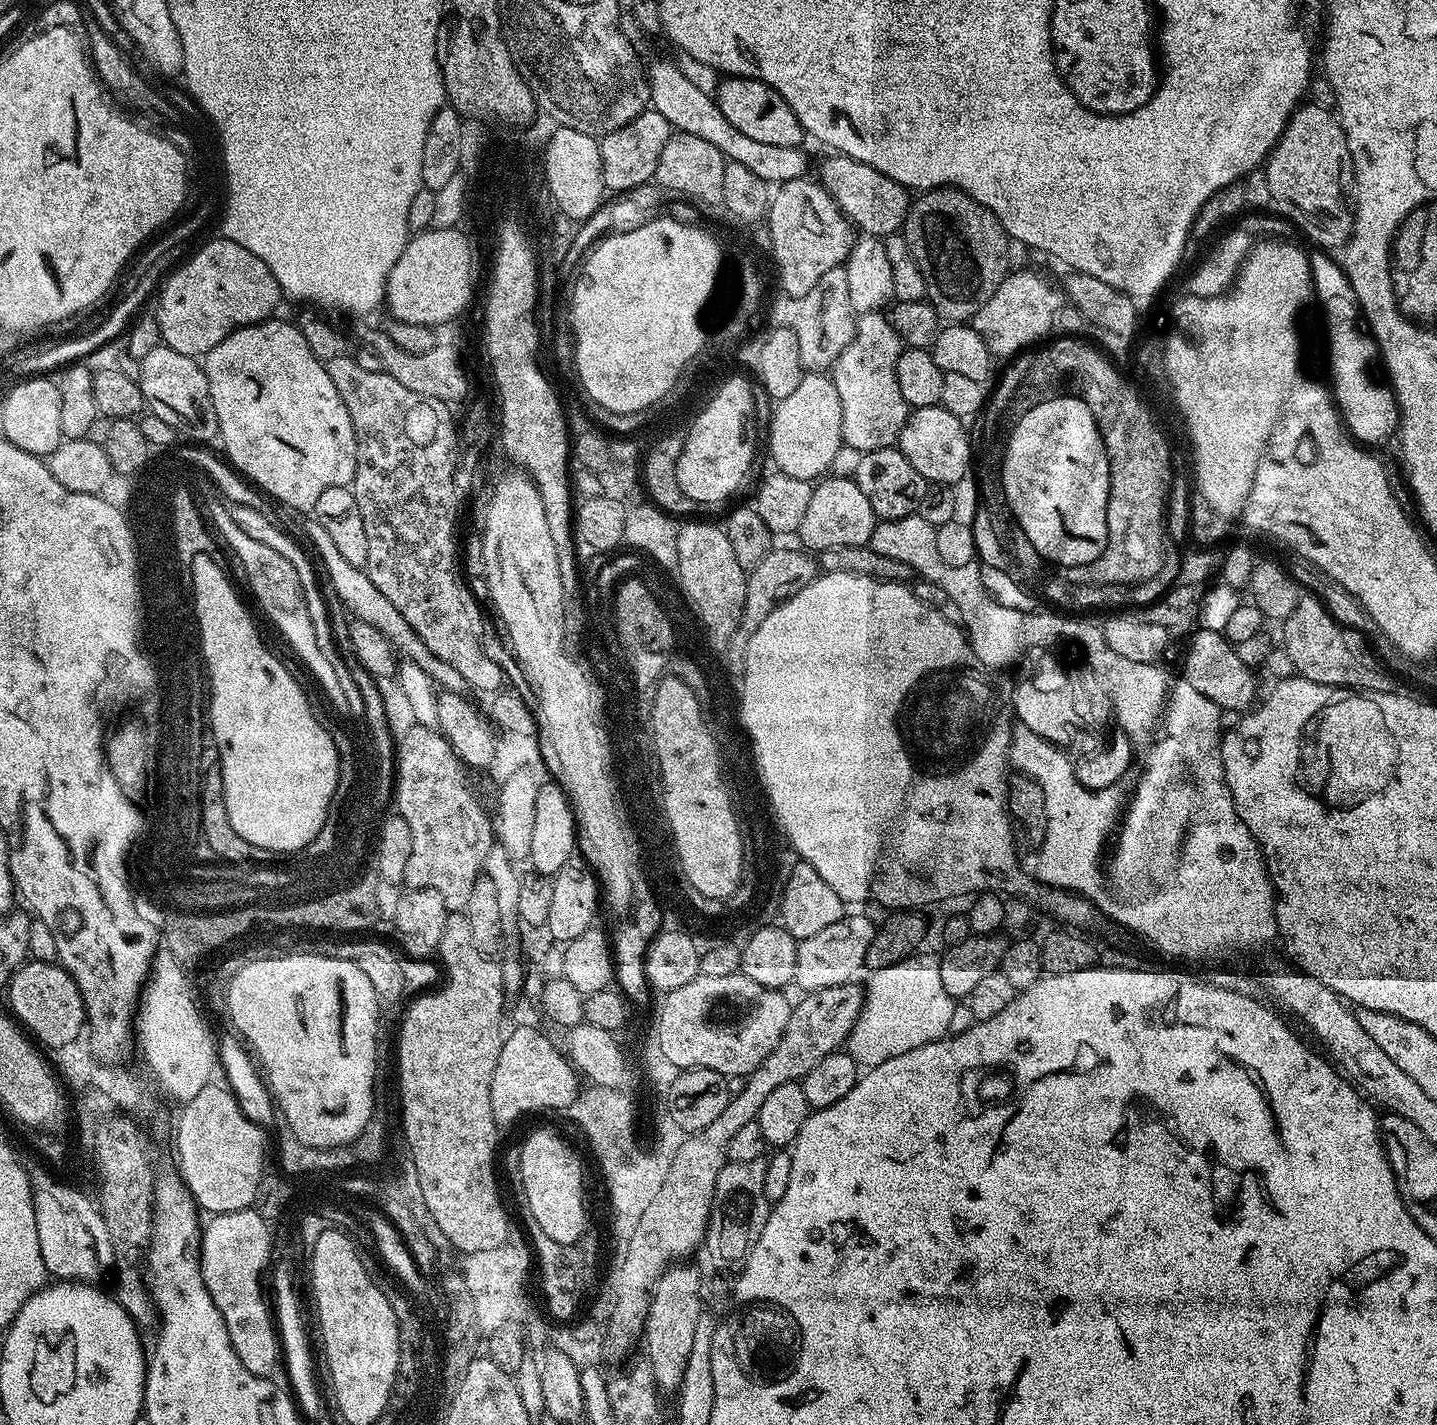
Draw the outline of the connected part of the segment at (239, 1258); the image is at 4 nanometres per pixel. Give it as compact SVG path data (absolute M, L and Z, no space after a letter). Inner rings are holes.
M243 1208L237 1212L222 1212L211 1217L212 1220L203 1225L200 1238L200 1273L206 1282L206 1290L210 1290L210 1298L214 1298L214 1306L222 1314L226 1322L226 1330L230 1334L230 1342L242 1358L242 1366L255 1376L273 1375L276 1363L282 1360L282 1341L278 1335L278 1324L274 1319L270 1300L264 1297L264 1271L270 1268L273 1259L273 1229L269 1222L263 1220L252 1208Z

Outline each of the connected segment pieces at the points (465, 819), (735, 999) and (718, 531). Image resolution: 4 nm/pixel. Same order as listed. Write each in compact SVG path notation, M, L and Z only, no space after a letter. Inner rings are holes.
M419 727L404 742L407 746L395 750L395 759L407 760L407 768L397 771L394 782L395 811L410 826L410 858L403 887L438 890L449 912L463 912L494 841L493 817L484 813L468 785L465 765L436 728Z
M741 971L734 974L725 974L722 978L710 978L709 976L695 976L686 986L678 986L678 990L667 993L663 997L664 1017L661 1023L661 1039L663 1040L664 1052L671 1061L682 1070L690 1068L705 1068L714 1070L726 1078L740 1076L747 1078L778 1046L786 1026L790 1022L790 1014L793 1005L788 1004L783 991L758 986L750 978L746 978Z
M684 522L677 534L675 575L680 575L683 599L698 608L708 622L712 632L726 642L736 635L736 628L744 618L745 586L749 573L738 566L730 538L726 538L723 527L716 522ZM704 523L704 524L696 524ZM684 524L684 525L682 525Z

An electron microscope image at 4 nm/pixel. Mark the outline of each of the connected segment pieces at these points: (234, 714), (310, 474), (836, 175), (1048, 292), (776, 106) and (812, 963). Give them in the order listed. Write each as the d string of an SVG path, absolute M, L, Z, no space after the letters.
M202 553L193 559L190 600L193 605L196 603L196 619L194 620L204 630L204 644L207 644L207 653L212 665L212 676L215 676L215 704L212 707L212 716L215 716L216 736L225 743L228 740L234 741L232 754L234 754L234 766L238 766L234 770L234 784L230 784L230 786L234 786L234 794L232 792L224 794L224 804L230 804L234 808L226 810L226 814L230 818L230 822L246 822L246 830L258 830L258 834L254 838L254 846L262 846L265 853L292 852L292 854L299 854L322 830L323 823L326 822L328 807L331 806L335 797L335 786L339 778L339 752L335 748L332 735L327 727L316 721L316 716L312 713L312 708L308 705L308 700L304 697L299 682L288 673L287 666L260 641L251 614L244 609L244 604L240 601L235 586L228 581L227 574L220 569L220 564L215 558L215 555Z
M269 318L261 320L259 324L248 324L236 332L232 332L226 338L222 338L222 342L218 342L218 346L214 346L214 350L210 350L207 356L203 357L202 367L208 379L210 398L214 402L214 414L218 418L220 427L218 440L219 443L224 443L225 453L223 452L223 455L230 461L231 467L240 476L251 481L261 493L269 492L274 499L281 500L286 507L293 508L296 512L311 513L315 509L322 490L330 490L334 486L347 488L352 483L356 469L354 426L350 422L350 414L346 414L346 406L342 402L338 390L334 390L334 382L330 382L327 367L318 358L314 358L310 346L306 346L306 338L300 332L299 327L295 323L287 324L284 320L276 319Z
M828 154L820 164L818 183L832 195L841 214L865 236L890 236L901 231L910 207L910 192L894 178L886 178L874 166L849 156Z
M1016 272L1004 277L994 294L978 310L974 327L992 351L993 357L1015 357L1023 353L1035 340L1040 340L1057 323L1062 311L1062 292L1044 276L1036 272Z
M730 76L721 79L721 84L714 91L716 105L726 114L730 126L742 134L747 134L758 142L766 142L766 146L790 146L799 148L806 140L806 133L794 110L770 86L760 80L752 80L748 76Z
M845 914L838 922L826 926L826 930L799 941L794 966L795 987L805 988L803 991L811 994L830 986L853 983L857 979L856 975L864 968L866 950L870 950L876 930L877 925L872 924L870 917Z

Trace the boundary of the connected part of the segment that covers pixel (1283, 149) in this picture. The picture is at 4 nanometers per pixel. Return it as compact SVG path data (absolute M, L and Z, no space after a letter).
M1301 103L1288 119L1280 141L1268 153L1263 173L1284 209L1284 218L1293 220L1321 249L1340 250L1352 237L1352 155L1339 119L1331 111L1308 103Z

